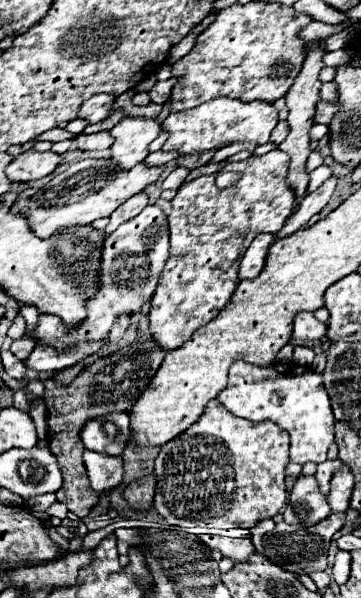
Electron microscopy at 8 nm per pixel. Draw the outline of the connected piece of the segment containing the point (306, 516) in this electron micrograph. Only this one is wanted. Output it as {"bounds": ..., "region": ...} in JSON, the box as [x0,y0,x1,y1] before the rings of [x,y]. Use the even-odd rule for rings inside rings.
{"bounds":[284,475,330,527],"region":[[[314,475],[310,477],[298,477],[288,505],[284,507],[284,521],[288,525],[302,525],[302,527],[310,527],[316,525],[318,521],[326,519],[330,515],[330,507],[326,503],[326,497],[318,491],[318,483],[314,479]]]}

